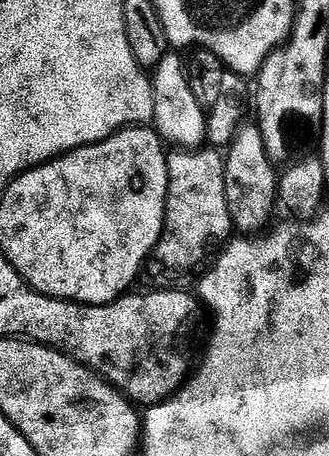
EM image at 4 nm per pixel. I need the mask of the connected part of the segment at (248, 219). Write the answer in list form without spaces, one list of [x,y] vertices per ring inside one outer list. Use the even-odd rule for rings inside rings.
[[[258,125],[238,127],[225,154],[225,169],[227,179],[227,203],[229,204],[229,216],[232,227],[243,236],[255,236],[258,230],[267,226],[271,218],[271,209],[277,206],[277,172],[273,160],[267,154],[263,143],[263,134],[260,133]]]

